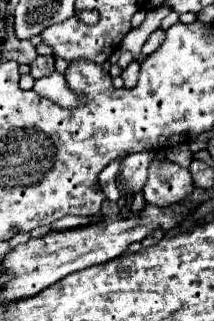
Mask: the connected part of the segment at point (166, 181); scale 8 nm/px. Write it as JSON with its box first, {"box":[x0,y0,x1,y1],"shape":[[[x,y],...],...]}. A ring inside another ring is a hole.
{"box":[143,159,193,207],"shape":[[[153,159],[149,163],[149,177],[143,187],[143,195],[151,205],[169,207],[183,201],[193,187],[193,177],[187,167],[181,167],[169,159]]]}

